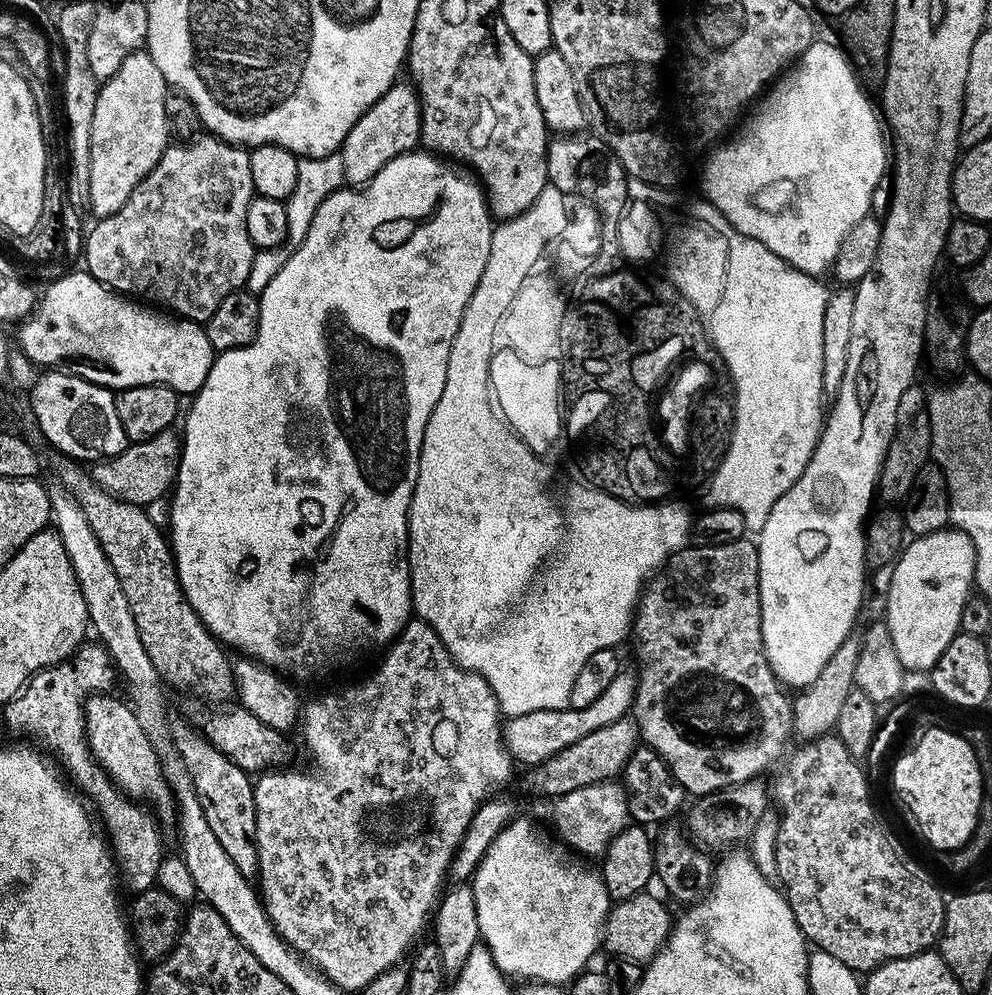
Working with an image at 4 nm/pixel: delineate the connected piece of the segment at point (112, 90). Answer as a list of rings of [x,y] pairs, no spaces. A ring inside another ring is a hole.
[[[141,50],[130,54],[130,58],[126,58],[126,62],[122,62],[122,67],[119,68],[118,74],[114,74],[109,80],[103,81],[100,86],[100,93],[98,94],[98,102],[94,102],[94,122],[92,123],[92,133],[90,134],[90,198],[88,199],[90,205],[90,212],[93,212],[93,217],[99,218],[102,216],[109,216],[114,214],[116,211],[121,208],[126,202],[126,198],[130,198],[130,194],[138,186],[138,182],[142,182],[142,178],[146,178],[146,174],[150,174],[150,170],[154,170],[154,166],[162,158],[162,154],[170,146],[170,133],[168,130],[168,119],[166,118],[166,94],[168,93],[170,85],[166,82],[166,78],[162,74],[162,70],[158,70],[158,65],[154,63],[154,58],[146,51]]]

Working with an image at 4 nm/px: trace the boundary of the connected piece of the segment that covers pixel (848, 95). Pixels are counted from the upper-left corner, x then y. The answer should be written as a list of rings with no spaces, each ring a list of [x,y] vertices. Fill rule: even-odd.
[[[813,39],[812,45],[794,61],[787,71],[777,76],[771,87],[759,97],[758,103],[755,105],[756,113],[745,122],[744,129],[733,140],[726,141],[724,145],[721,143],[707,153],[708,161],[705,162],[704,169],[700,172],[700,188],[704,191],[701,192],[703,199],[715,206],[724,215],[726,222],[730,222],[730,226],[734,226],[734,230],[762,242],[762,246],[766,246],[766,250],[774,250],[774,254],[778,254],[778,258],[782,258],[790,266],[802,270],[808,276],[823,277],[823,272],[827,273],[836,263],[838,250],[850,234],[850,230],[854,230],[854,226],[858,222],[862,222],[862,218],[873,211],[872,195],[875,194],[880,179],[883,176],[885,179],[886,169],[890,164],[890,152],[886,147],[886,134],[882,129],[882,120],[877,109],[876,112],[872,109],[868,97],[870,97],[869,93],[861,84],[857,70],[853,67],[844,48],[836,42],[831,44],[828,40]]]

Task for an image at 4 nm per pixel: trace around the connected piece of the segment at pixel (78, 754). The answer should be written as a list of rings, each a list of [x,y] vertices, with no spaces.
[[[100,642],[93,643],[81,644],[68,659],[35,673],[24,685],[20,695],[13,696],[3,705],[4,724],[20,736],[40,740],[39,747],[49,748],[60,760],[80,760],[79,791],[87,797],[90,804],[92,799],[91,807],[98,813],[99,823],[110,841],[111,855],[118,865],[119,883],[123,887],[125,884],[129,893],[139,894],[155,885],[166,849],[160,841],[160,832],[156,829],[155,822],[143,812],[145,809],[113,784],[104,769],[92,759],[92,752],[88,748],[82,701],[89,694],[111,693],[112,683],[118,680],[118,672],[107,649]]]

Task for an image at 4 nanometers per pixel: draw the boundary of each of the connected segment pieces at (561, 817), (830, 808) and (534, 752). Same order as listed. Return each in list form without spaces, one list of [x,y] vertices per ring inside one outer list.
[[[616,782],[591,784],[590,786],[582,786],[578,790],[570,790],[570,794],[562,794],[555,797],[553,804],[556,804],[552,808],[552,824],[556,827],[557,832],[555,832],[555,835],[571,851],[584,858],[592,858],[588,856],[603,857],[604,851],[608,849],[608,843],[626,827],[630,820],[627,795],[623,787]]]
[[[832,734],[827,738],[817,739],[815,742],[801,743],[799,746],[801,748],[789,758],[784,772],[777,774],[776,785],[771,785],[770,792],[774,800],[774,795],[776,795],[776,800],[780,803],[780,808],[778,807],[780,825],[775,836],[775,879],[782,885],[782,891],[788,898],[790,910],[794,914],[805,940],[819,951],[831,954],[833,958],[838,958],[838,962],[850,966],[852,971],[857,974],[867,973],[869,970],[877,968],[879,964],[885,964],[891,960],[929,951],[940,938],[940,931],[944,925],[946,896],[943,896],[936,889],[935,882],[928,877],[928,872],[922,865],[907,864],[904,861],[903,850],[896,845],[896,840],[892,837],[891,830],[876,817],[876,812],[872,809],[871,802],[868,801],[868,780],[864,777],[863,770],[856,765],[859,763],[849,754],[848,747],[843,744],[839,736]]]
[[[621,674],[610,682],[610,686],[598,699],[590,702],[585,708],[555,708],[554,710],[538,710],[522,712],[511,717],[504,728],[504,744],[512,756],[517,756],[524,766],[541,764],[546,758],[558,754],[558,750],[566,750],[574,742],[586,738],[590,730],[598,730],[598,726],[606,726],[615,720],[625,719],[633,707],[636,695],[635,675]]]

